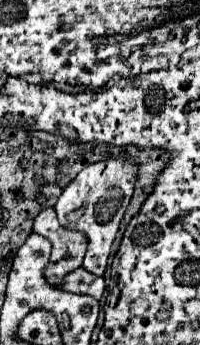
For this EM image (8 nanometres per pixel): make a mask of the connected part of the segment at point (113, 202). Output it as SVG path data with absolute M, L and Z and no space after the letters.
M111 157L107 161L91 163L65 187L63 195L55 205L59 223L63 227L85 233L88 237L87 255L83 267L93 275L105 273L111 243L119 231L119 221L123 219L123 213L135 189L137 169L139 169L137 161L123 157Z

